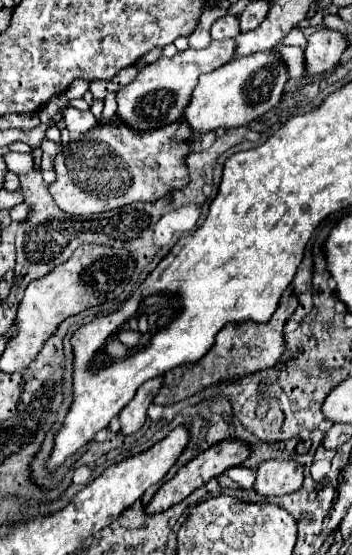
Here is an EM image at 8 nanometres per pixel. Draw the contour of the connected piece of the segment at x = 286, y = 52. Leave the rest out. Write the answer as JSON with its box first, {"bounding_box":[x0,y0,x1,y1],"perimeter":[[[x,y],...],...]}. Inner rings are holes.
{"bounding_box":[277,47,305,79],"perimeter":[[[279,47],[277,49],[283,59],[289,63],[289,77],[297,79],[301,75],[305,75],[305,53],[301,47]]]}

